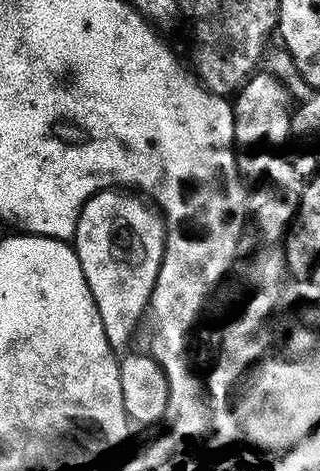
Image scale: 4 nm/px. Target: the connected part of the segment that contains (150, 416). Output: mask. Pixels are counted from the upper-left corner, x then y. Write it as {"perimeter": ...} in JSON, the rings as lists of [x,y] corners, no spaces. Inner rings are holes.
{"perimeter":[[[118,189],[99,191],[86,200],[85,206],[78,214],[77,226],[71,239],[72,247],[81,263],[85,280],[97,303],[98,314],[101,316],[102,326],[110,348],[119,360],[119,377],[121,378],[122,401],[128,419],[139,424],[158,424],[164,419],[167,404],[168,380],[163,368],[154,357],[136,358],[129,352],[125,358],[123,354],[131,342],[133,330],[136,328],[142,314],[146,313],[150,305],[153,286],[156,285],[160,264],[166,252],[166,221],[154,205],[151,205],[140,195]]]}

